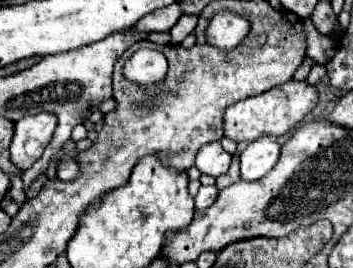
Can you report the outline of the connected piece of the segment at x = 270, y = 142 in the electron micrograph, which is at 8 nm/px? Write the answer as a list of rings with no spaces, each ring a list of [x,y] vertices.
[[[263,134],[241,152],[241,180],[259,180],[263,178],[277,162],[281,154],[281,144],[269,136]]]

